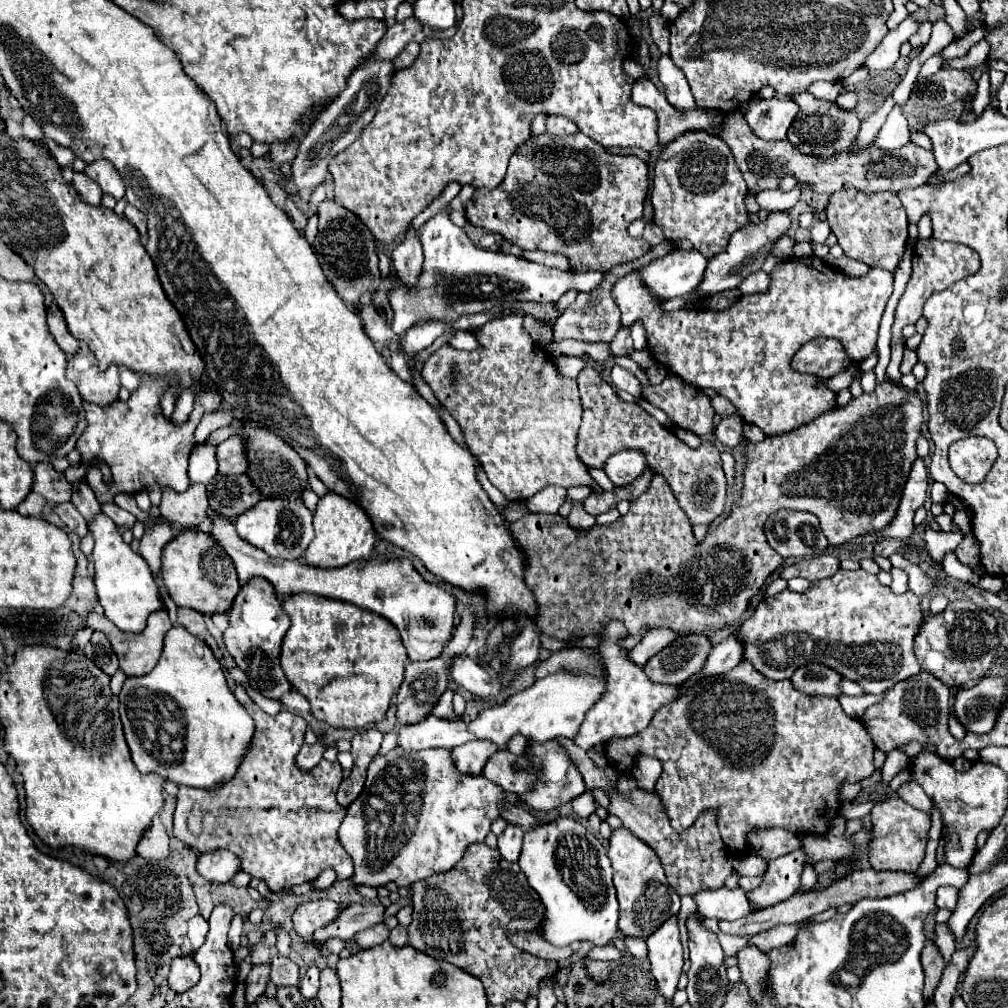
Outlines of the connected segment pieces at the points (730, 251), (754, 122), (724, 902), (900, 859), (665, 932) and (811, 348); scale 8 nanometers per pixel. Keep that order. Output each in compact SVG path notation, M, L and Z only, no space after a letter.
M773 211L773 213L767 215L767 219L763 219L759 223L749 223L749 225L745 225L745 229L737 229L737 233L733 233L727 249L723 253L719 253L717 257L711 257L709 267L705 271L705 279L697 287L697 291L703 293L703 295L715 295L715 293L739 287L739 283L747 275L761 271L765 259L773 251L775 241L789 231L791 223L793 223L793 217L789 215L789 211Z
M773 97L769 101L751 101L745 119L761 139L785 139L797 111L797 103L791 97Z
M713 889L705 893L697 893L695 897L697 903L697 913L701 917L715 917L715 919L725 919L733 921L737 917L745 917L753 911L751 903L747 901L747 893L743 889Z
M889 797L887 801L875 803L871 809L871 825L875 829L873 845L869 849L869 863L877 871L917 871L927 845L927 831L931 819L927 813L911 807L901 797Z
M671 917L657 929L649 939L647 939L647 949L649 949L649 961L651 961L651 973L657 981L659 993L671 1001L679 975L683 971L683 945L681 945L681 935L677 927L677 917Z
M813 339L805 343L793 357L791 367L799 373L809 373L815 377L833 377L853 365L847 359L841 343L837 339Z

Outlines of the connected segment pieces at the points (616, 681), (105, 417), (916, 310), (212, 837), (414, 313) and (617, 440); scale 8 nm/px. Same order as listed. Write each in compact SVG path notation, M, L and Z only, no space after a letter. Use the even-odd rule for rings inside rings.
M617 621L609 623L605 633L603 633L603 641L601 641L599 649L607 661L609 679L607 679L605 693L601 695L601 701L597 701L597 705L593 705L593 709L589 709L589 713L585 715L585 721L581 723L581 733L577 733L577 737L573 741L581 749L601 745L601 743L609 741L611 737L629 737L629 735L641 733L649 725L655 711L661 705L671 703L679 693L677 687L657 685L657 683L649 681L647 675L643 673L643 669L627 659L625 649L617 645L617 641L625 635L627 635L625 627Z
M149 375L141 377L139 389L131 393L129 401L115 401L109 407L97 407L91 403L83 405L87 413L87 429L77 441L77 453L81 455L83 463L89 463L85 481L93 489L99 503L113 503L113 497L119 493L133 495L139 491L147 491L155 485L159 489L169 487L177 493L183 493L189 487L187 461L195 445L193 431L201 421L203 413L217 411L221 407L221 395L211 387L209 377L203 377L203 383L205 387L201 387L195 395L195 409L189 415L189 421L179 427L165 419L159 407L159 395L169 387L169 383L165 379ZM95 459L109 465L113 475L111 487L103 483L101 469L93 465Z
M935 237L929 239L919 239L913 245L913 273L909 279L909 285L899 301L899 307L895 311L895 323L893 323L893 339L891 339L891 361L887 367L887 377L891 377L893 381L901 379L901 371L899 371L899 363L901 363L901 355L905 351L905 343L903 343L903 327L917 323L917 319L921 317L921 309L923 303L937 291L947 289L953 281L959 281L967 275L973 275L979 269L979 257L977 253L973 253L973 249L969 249L967 245L961 243L953 243L953 241L937 241Z
M241 683L235 685L233 693L255 721L253 741L235 777L217 789L221 809L213 807L215 791L179 787L173 835L201 853L215 849L235 853L243 871L263 879L273 893L311 881L325 869L335 869L337 881L351 879L353 863L337 837L337 829L347 813L335 799L343 779L341 765L337 761L321 761L309 773L301 773L295 765L295 755L303 745L307 721L289 711L267 715L253 703ZM195 817L199 821L197 833L191 829L191 819Z
M447 211L431 217L419 229L419 235L423 241L425 261L421 277L417 277L417 289L407 287L407 313L399 311L395 317L399 315L401 319L391 321L391 327L397 335L405 333L409 325L425 321L425 317L433 317L433 321L457 321L463 315L485 313L493 307L507 307L513 301L535 299L539 303L557 303L567 289L591 291L603 279L603 273L599 271L571 275L569 271L539 265L523 257L479 249L471 243L467 233L449 219Z
M585 367L579 377L579 393L583 401L583 421L577 435L577 457L587 467L603 469L609 455L623 449L641 449L649 461L649 469L657 469L671 485L681 509L687 513L691 525L711 523L721 515L725 507L727 479L723 473L723 463L719 451L709 441L703 441L699 449L689 449L681 439L677 439L667 427L663 427L653 415L643 411L639 405L621 401L613 387L603 381L593 367Z

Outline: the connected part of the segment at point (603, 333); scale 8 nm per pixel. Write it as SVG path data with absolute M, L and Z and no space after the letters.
M665 241L657 247L651 247L651 251L637 257L637 261L617 265L611 271L607 271L601 285L598 287L601 289L595 289L593 293L581 293L577 297L577 301L561 317L557 317L557 321L555 321L555 341L557 339L581 339L581 341L605 341L605 343L609 343L615 337L617 329L621 327L621 315L619 315L617 303L613 301L613 285L615 285L617 279L649 265L649 261L655 261L657 257L663 257L669 251L673 251L673 245L669 241Z

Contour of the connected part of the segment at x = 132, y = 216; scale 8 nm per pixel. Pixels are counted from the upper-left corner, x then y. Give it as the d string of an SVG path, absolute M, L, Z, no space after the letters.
M127 205L125 207L125 217L139 229L139 233L147 233L147 219L145 219L145 215L139 209Z

